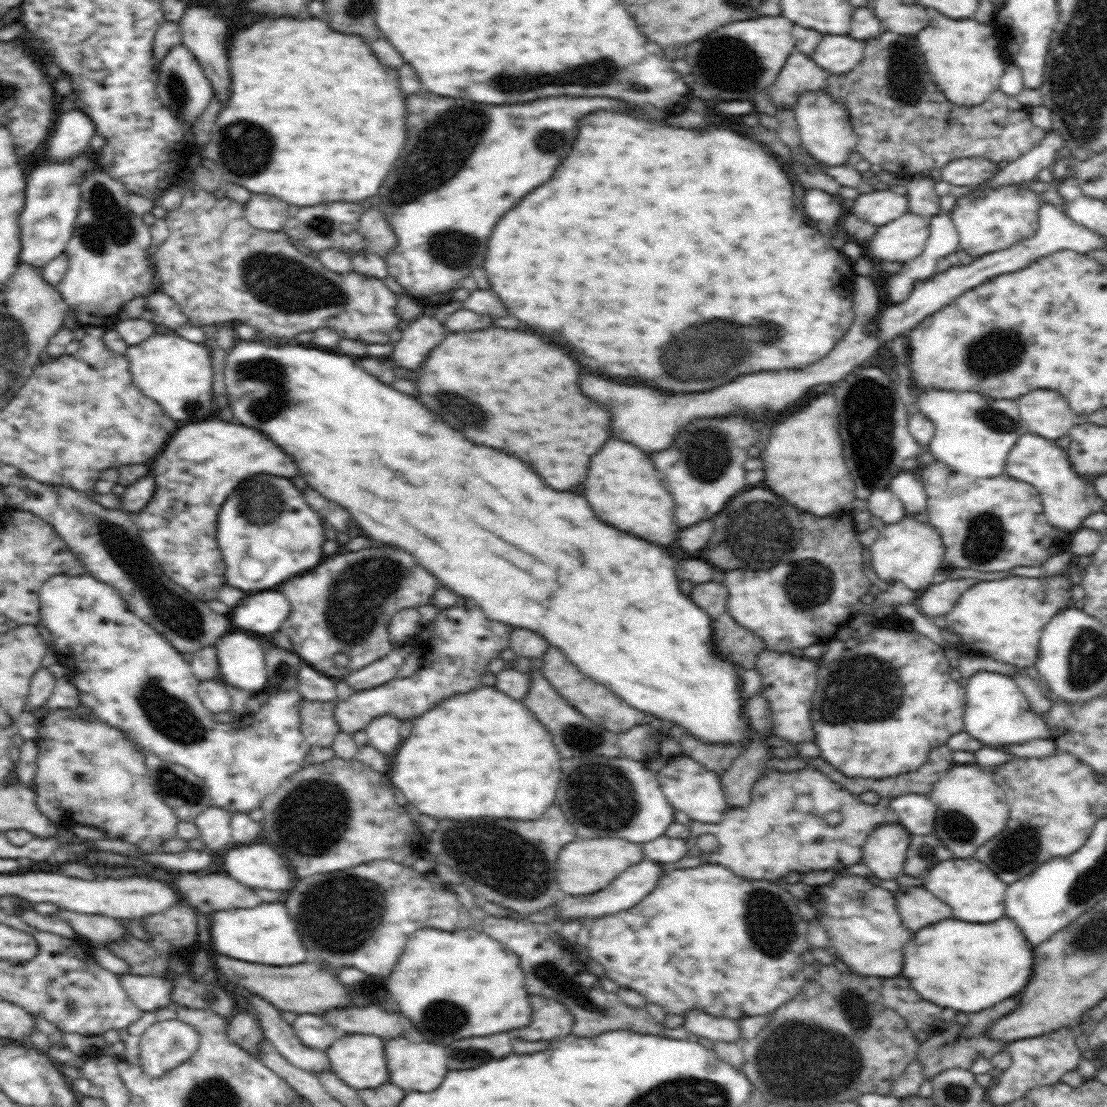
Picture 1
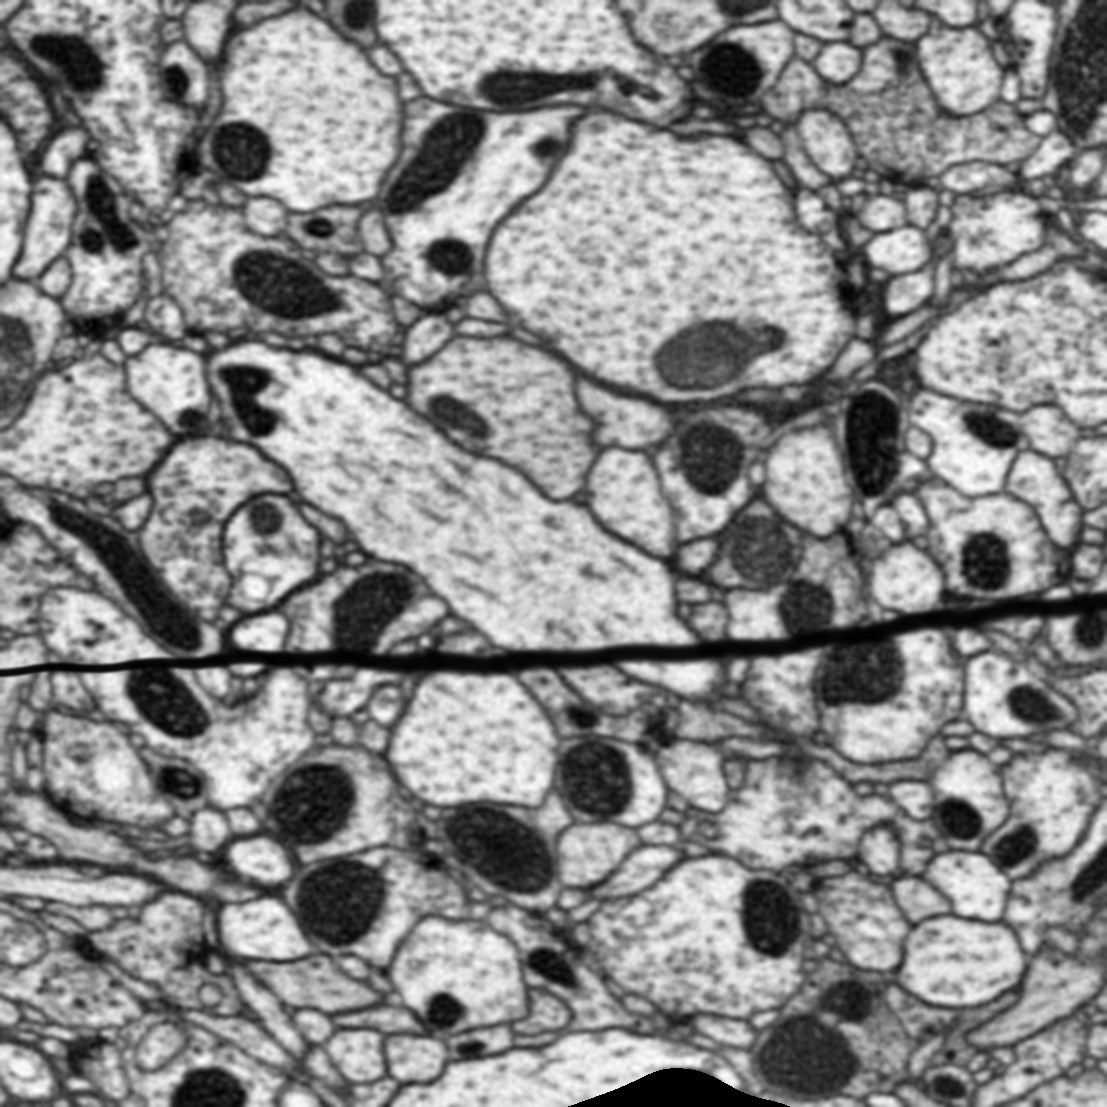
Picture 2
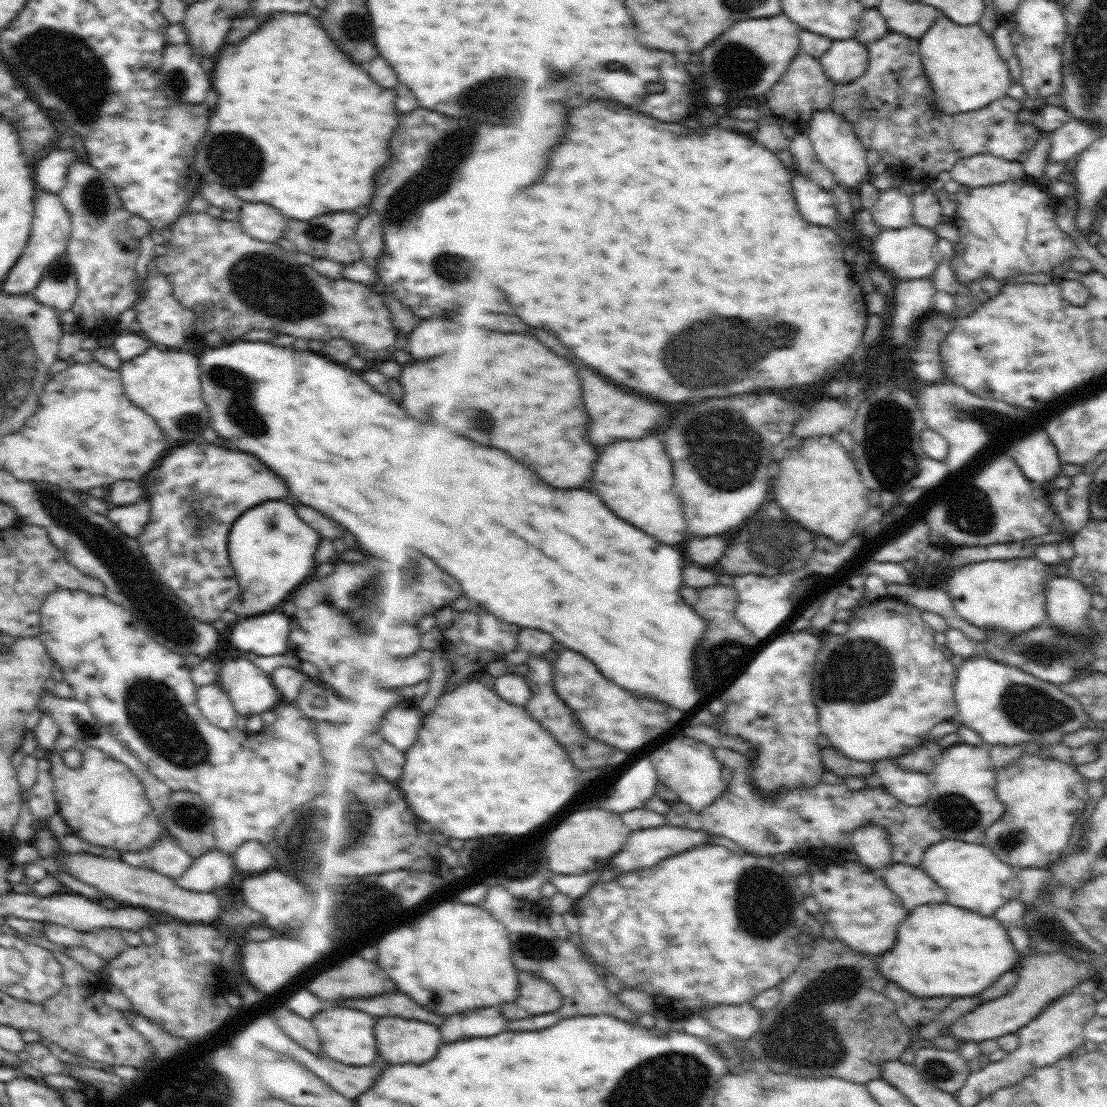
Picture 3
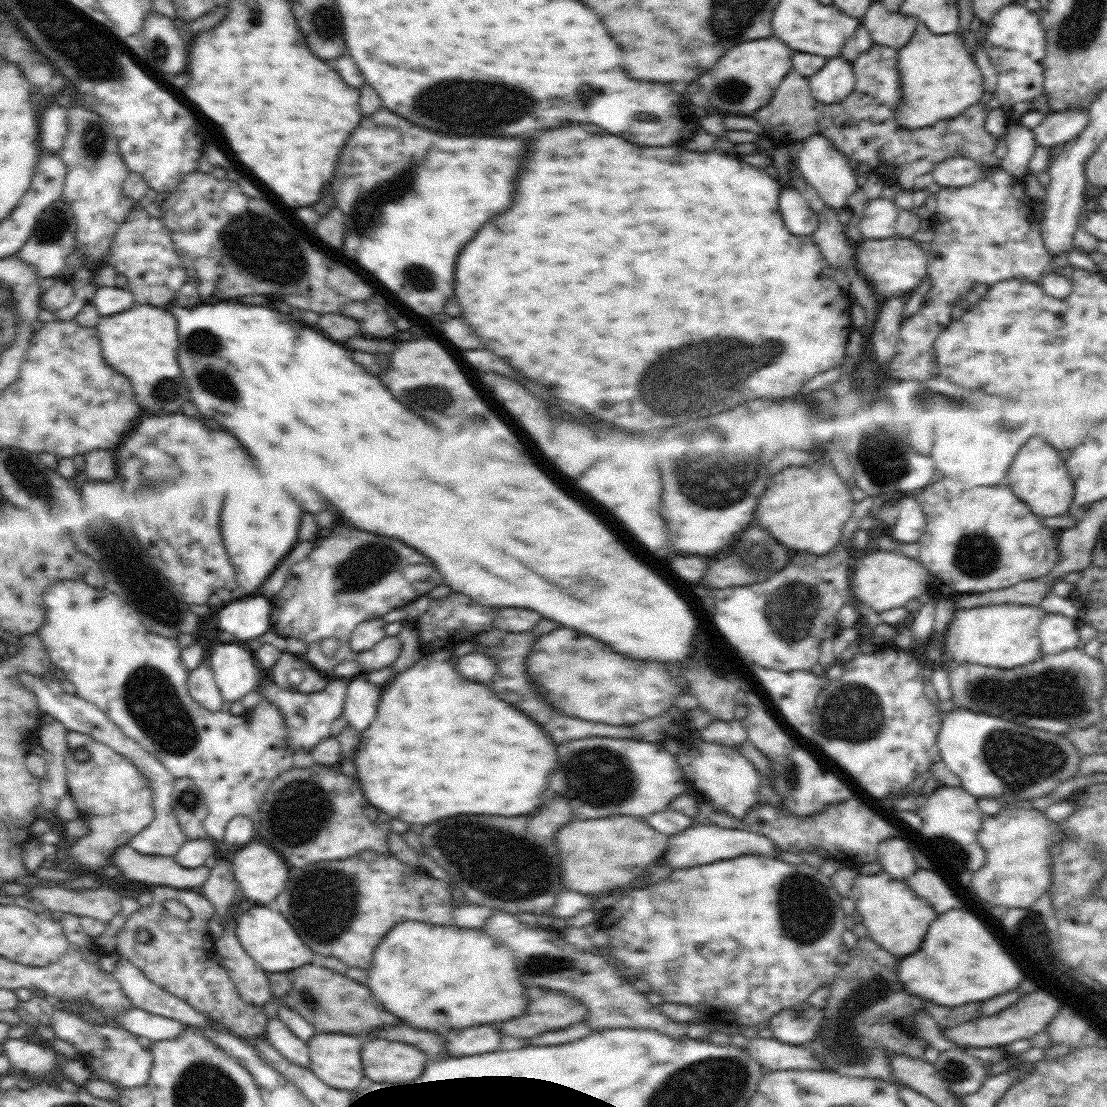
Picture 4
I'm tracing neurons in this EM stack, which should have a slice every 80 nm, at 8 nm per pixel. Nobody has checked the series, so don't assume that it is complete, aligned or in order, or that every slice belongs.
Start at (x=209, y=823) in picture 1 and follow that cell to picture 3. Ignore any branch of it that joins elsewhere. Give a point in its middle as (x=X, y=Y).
(x=212, y=869)

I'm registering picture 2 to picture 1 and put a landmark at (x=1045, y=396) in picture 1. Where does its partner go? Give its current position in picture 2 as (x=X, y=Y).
(x=1046, y=409)

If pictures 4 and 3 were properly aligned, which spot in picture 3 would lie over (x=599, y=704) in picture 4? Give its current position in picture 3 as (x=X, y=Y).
(x=607, y=731)

